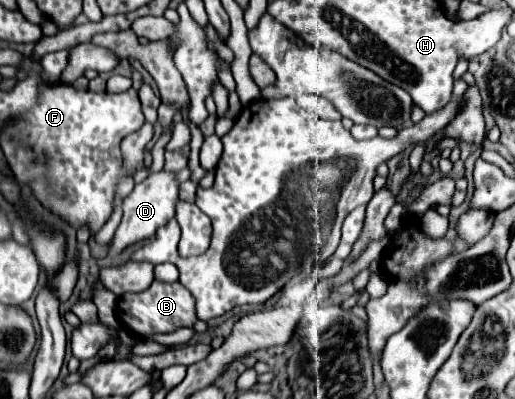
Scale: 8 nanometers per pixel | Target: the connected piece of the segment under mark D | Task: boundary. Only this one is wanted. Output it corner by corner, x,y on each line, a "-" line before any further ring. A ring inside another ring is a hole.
161,170
157,174
149,176
149,190
143,190
143,182
135,184
133,192
123,200
123,218
119,228
115,230
115,236
109,246
109,256
119,256
127,246
153,238
155,232
165,226
171,218
175,218
175,206
179,200
179,180
177,172

